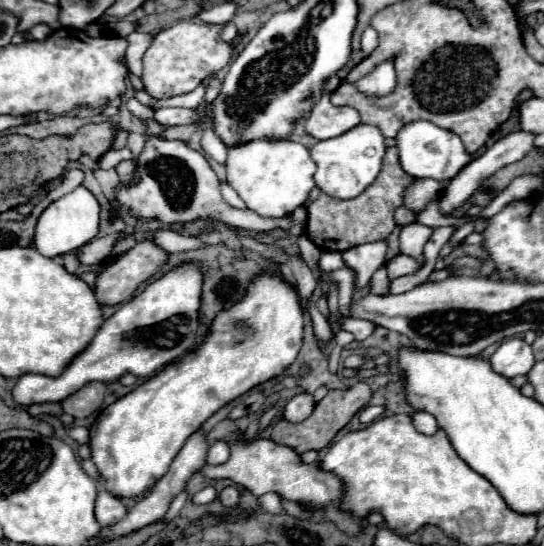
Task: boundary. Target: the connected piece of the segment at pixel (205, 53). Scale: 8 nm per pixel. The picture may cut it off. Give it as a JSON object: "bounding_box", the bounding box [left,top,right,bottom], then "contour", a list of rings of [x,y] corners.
{"bounding_box":[144,21,232,99],"contour":[[[182,21],[170,29],[158,31],[144,55],[144,91],[156,99],[168,99],[174,95],[190,93],[204,79],[214,77],[232,59],[230,45],[218,41],[220,31],[222,25],[196,25],[192,21]]]}

